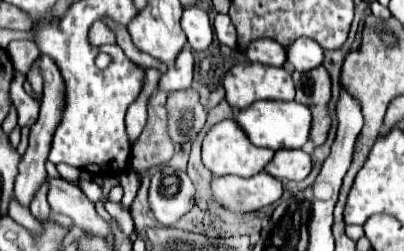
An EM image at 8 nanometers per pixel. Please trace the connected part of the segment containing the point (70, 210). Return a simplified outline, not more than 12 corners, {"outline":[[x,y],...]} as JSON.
{"outline":[[49,177],[47,199],[73,225],[107,235],[79,185]]}

